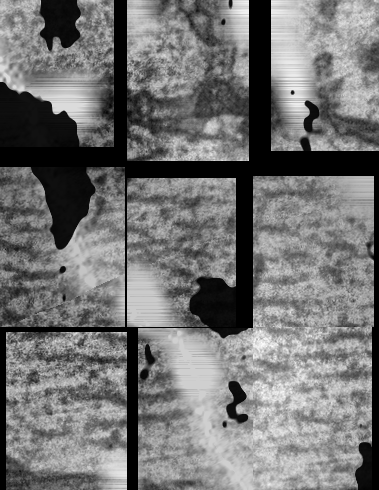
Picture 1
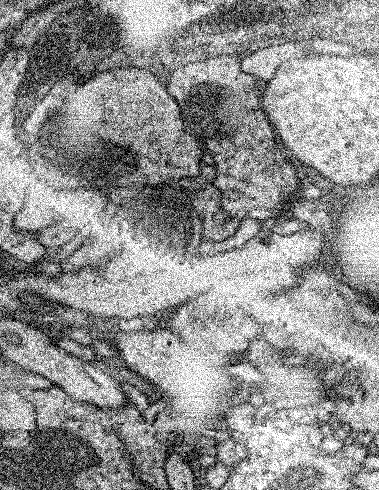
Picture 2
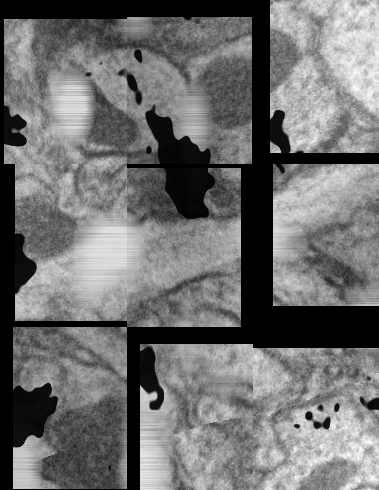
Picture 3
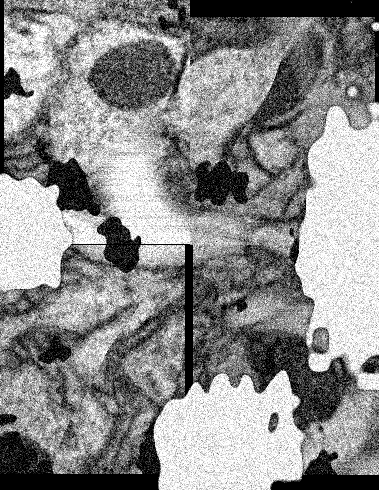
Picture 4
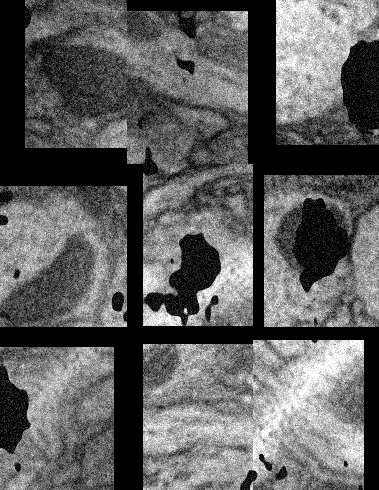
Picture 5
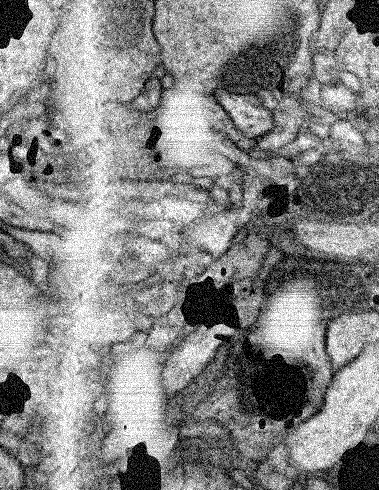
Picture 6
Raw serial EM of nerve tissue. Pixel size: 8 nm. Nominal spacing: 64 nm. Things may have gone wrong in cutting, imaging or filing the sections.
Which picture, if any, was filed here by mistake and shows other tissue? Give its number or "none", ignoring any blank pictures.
1

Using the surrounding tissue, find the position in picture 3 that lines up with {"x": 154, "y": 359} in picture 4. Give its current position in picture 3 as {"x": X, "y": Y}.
{"x": 211, "y": 451}

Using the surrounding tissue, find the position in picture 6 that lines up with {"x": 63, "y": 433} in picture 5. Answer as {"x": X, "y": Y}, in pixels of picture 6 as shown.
{"x": 164, "y": 383}

